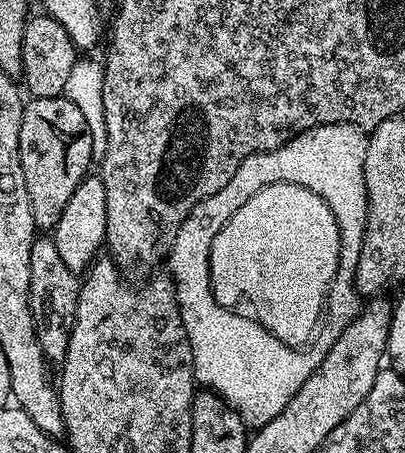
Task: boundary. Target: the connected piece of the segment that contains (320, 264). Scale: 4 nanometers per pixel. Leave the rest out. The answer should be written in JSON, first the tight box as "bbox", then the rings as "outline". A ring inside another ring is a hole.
{"bbox":[167,124,369,427],"outline":[[[323,124],[322,126],[312,126],[301,134],[293,135],[285,145],[280,146],[277,150],[263,150],[260,154],[252,154],[250,158],[243,160],[243,164],[239,164],[235,176],[231,176],[231,180],[227,180],[223,189],[191,208],[187,220],[183,220],[183,224],[175,236],[175,244],[169,249],[167,274],[173,280],[173,291],[177,297],[179,312],[183,316],[183,328],[187,332],[191,344],[193,377],[202,387],[220,395],[243,419],[246,427],[265,426],[290,403],[291,398],[299,392],[299,388],[303,388],[303,384],[307,384],[311,372],[315,372],[315,368],[319,368],[319,364],[325,359],[325,354],[335,344],[335,340],[339,340],[341,333],[355,321],[363,309],[363,298],[355,285],[355,279],[357,277],[357,262],[363,252],[363,240],[367,232],[367,216],[369,215],[367,184],[365,183],[368,143],[369,134],[359,126]],[[336,272],[337,279],[334,280],[333,291],[329,294],[329,320],[323,320],[321,312]],[[308,338],[310,346],[314,348],[310,354],[304,354],[301,350],[292,350],[288,346],[288,344],[291,346],[303,344]]]}

